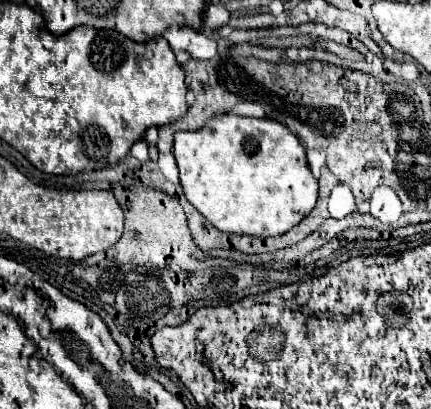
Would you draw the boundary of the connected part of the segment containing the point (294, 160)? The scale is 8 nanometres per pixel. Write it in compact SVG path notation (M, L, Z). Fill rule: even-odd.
M220 114L204 128L194 132L176 132L174 156L180 168L180 184L188 202L218 230L250 236L280 236L306 218L318 198L318 180L312 176L306 150L296 134L284 124L268 118L244 118L236 114Z

